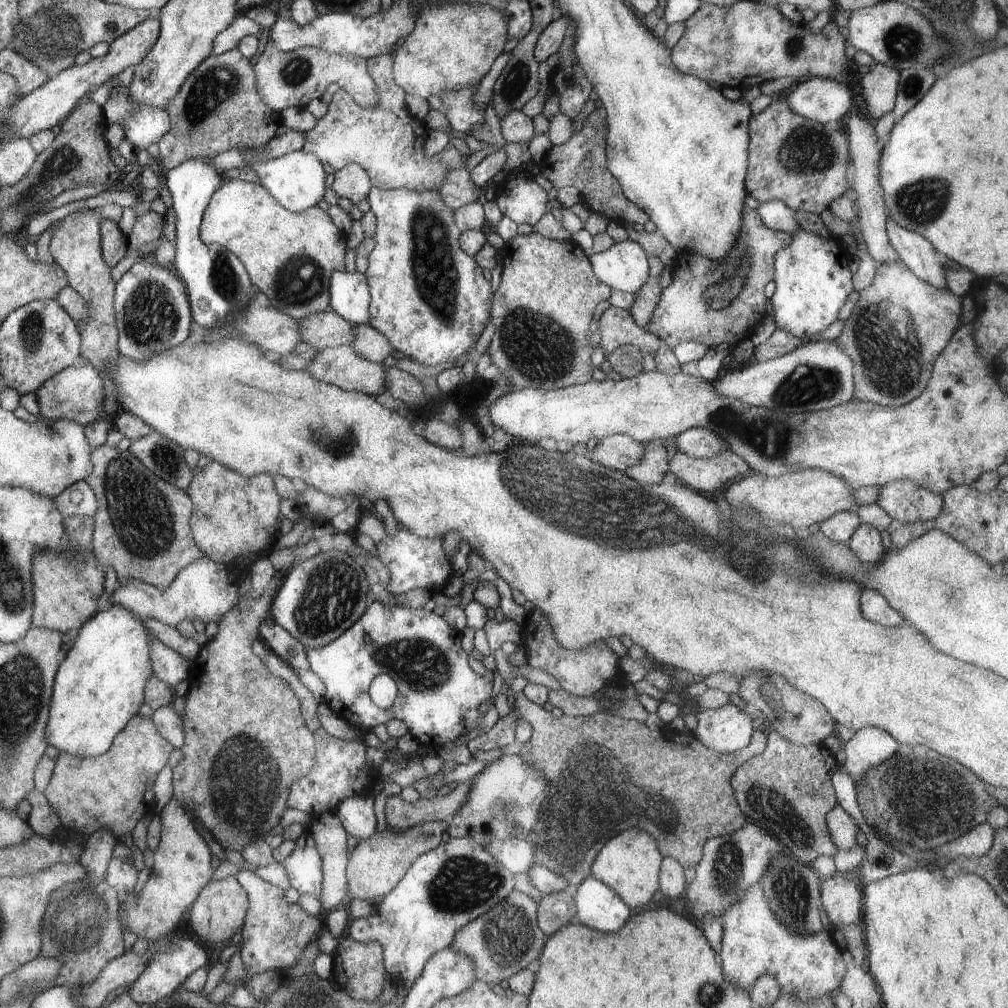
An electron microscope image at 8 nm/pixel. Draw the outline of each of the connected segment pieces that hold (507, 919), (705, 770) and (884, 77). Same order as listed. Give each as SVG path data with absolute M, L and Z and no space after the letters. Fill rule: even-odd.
M513 890L503 902L493 906L489 914L483 914L479 920L475 918L475 922L469 922L465 928L461 928L453 938L451 950L469 956L475 964L477 982L485 982L497 990L501 980L509 980L517 972L525 970L531 960L539 960L547 942L547 936L539 930L537 904L525 894Z
M523 692L513 694L513 698L513 714L517 714L533 726L531 740L521 746L521 752L517 752L517 756L521 756L527 764L535 766L551 782L547 794L547 798L551 796L549 814L545 814L545 820L541 818L537 828L533 828L533 834L529 834L529 838L533 838L533 862L539 862L545 868L553 870L557 876L567 880L569 886L579 888L581 882L593 874L593 858L597 856L601 846L611 836L629 826L637 826L647 834L651 832L651 836L659 844L659 852L663 852L665 858L677 860L683 868L695 868L703 858L701 846L707 840L729 836L747 824L747 816L741 812L735 800L731 778L739 766L743 766L753 756L759 756L767 748L767 738L757 728L751 736L751 744L747 744L741 752L721 754L703 746L693 736L693 732L687 730L675 732L663 728L659 732L651 732L645 728L645 724L625 720L611 712L597 712L587 718L557 718L541 706L531 704L523 696ZM617 796L617 814L613 814L613 798Z
M871 64L871 72L865 74L861 80L861 98L865 100L865 106L869 116L877 122L883 114L891 112L895 108L895 96L899 86L899 70L887 68L881 64Z

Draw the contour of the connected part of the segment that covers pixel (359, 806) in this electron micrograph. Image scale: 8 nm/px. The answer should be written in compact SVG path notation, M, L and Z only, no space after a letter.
M365 794L365 796L347 798L333 810L337 814L341 826L345 828L345 832L349 836L357 838L359 842L373 838L373 832L375 832L373 802L375 802L375 798L371 794Z

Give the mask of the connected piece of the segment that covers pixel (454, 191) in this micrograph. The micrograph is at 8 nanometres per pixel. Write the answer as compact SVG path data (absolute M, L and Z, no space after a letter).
M457 168L445 176L439 192L445 204L455 212L461 206L475 204L477 196L481 194L481 188L475 186L475 182L471 180L471 172L467 168Z

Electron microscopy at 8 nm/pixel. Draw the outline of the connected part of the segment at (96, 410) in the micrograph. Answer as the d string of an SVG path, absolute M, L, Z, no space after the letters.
M85 364L81 368L65 368L59 374L55 374L53 378L49 378L45 384L41 384L41 388L37 390L37 402L39 402L39 410L41 410L41 418L51 418L53 422L59 420L67 420L67 422L77 422L83 428L87 424L93 424L95 420L103 418L103 376L101 372L91 366Z

